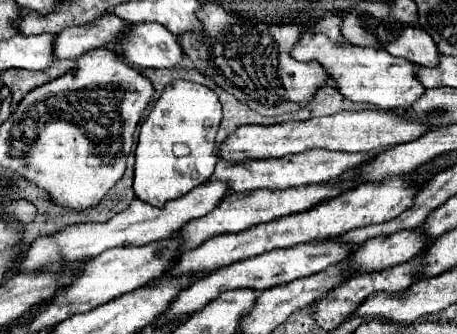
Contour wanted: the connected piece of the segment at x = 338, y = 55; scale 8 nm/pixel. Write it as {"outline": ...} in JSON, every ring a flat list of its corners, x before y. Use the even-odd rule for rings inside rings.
{"outline":[[304,33,300,41,292,47,290,53,296,61,318,61,334,87,348,99,358,103,372,103,382,111,398,111,408,109,420,95,424,95,424,87,416,83,416,65,410,65,402,57,394,57,384,53,384,49,372,47,356,47,350,43,334,43,324,33]]}

